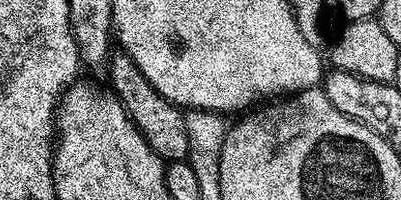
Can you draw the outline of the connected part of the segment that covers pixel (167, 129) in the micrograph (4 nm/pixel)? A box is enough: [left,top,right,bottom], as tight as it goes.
[107,54,189,162]

